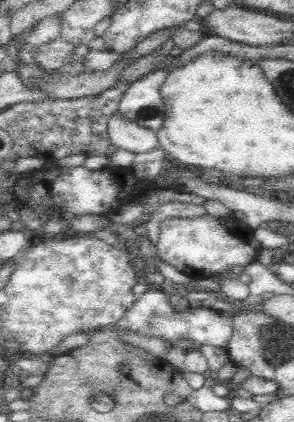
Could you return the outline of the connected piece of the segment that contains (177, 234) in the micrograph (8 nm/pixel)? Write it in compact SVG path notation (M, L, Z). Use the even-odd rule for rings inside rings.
M167 218L161 223L161 232L157 243L159 256L174 265L192 280L209 279L226 269L228 265L244 265L254 261L261 251L260 243L254 238L254 230L243 221L206 218Z

